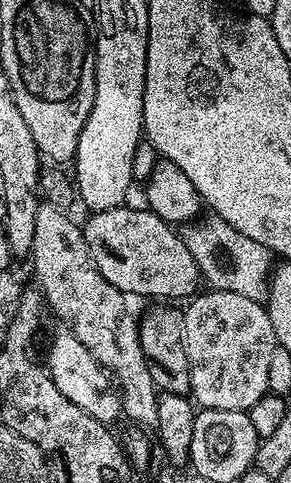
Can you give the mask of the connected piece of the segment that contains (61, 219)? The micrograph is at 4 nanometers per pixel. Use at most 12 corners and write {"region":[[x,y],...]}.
{"region":[[39,204],[45,304],[110,374],[125,420],[157,430],[136,317],[82,225]]}

